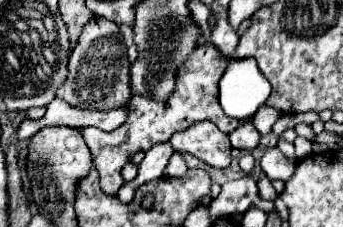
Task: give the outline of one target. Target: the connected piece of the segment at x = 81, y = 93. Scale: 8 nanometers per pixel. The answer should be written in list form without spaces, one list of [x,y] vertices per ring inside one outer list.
[[[91,18],[77,40],[77,46],[69,60],[71,78],[67,86],[59,90],[57,98],[69,102],[77,108],[87,110],[113,110],[127,106],[131,98],[129,88],[129,60],[127,60],[127,46],[119,32],[119,26],[105,18]]]

